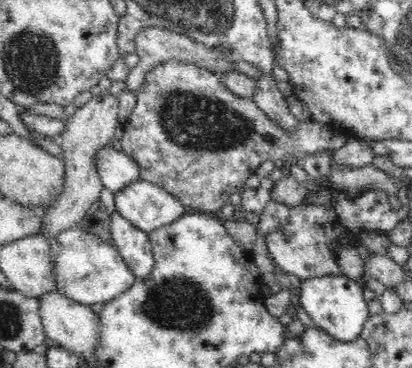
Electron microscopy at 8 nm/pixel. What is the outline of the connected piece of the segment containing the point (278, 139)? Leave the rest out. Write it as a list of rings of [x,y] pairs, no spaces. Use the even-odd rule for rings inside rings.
[[[170,60],[159,64],[146,75],[136,95],[136,106],[121,126],[121,150],[136,160],[141,179],[171,193],[192,212],[213,214],[219,211],[230,202],[229,198],[233,194],[244,191],[247,178],[253,176],[265,160],[291,160],[291,164],[302,164],[305,155],[323,150],[339,150],[351,139],[313,120],[298,121],[289,132],[269,118],[252,98],[237,96],[221,83],[216,74],[198,68],[195,63]]]

